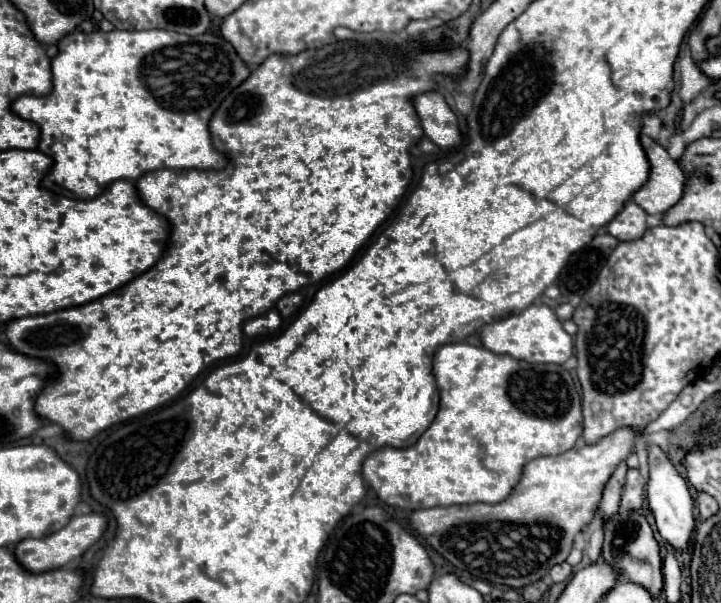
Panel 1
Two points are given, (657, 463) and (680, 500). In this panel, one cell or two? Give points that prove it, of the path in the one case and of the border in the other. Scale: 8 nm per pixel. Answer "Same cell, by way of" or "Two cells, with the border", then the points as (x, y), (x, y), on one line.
Same cell, by way of (663, 482)

